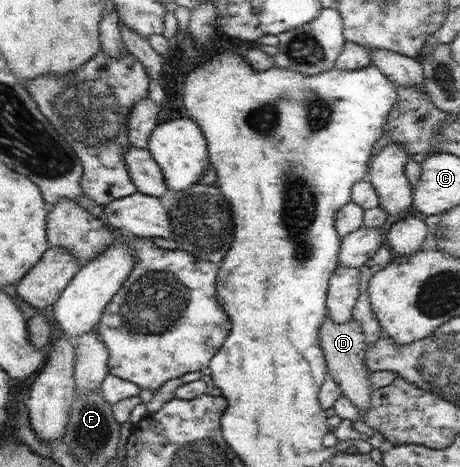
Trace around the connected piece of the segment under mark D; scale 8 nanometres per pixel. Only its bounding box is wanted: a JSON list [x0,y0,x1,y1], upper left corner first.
[319,314,372,420]

